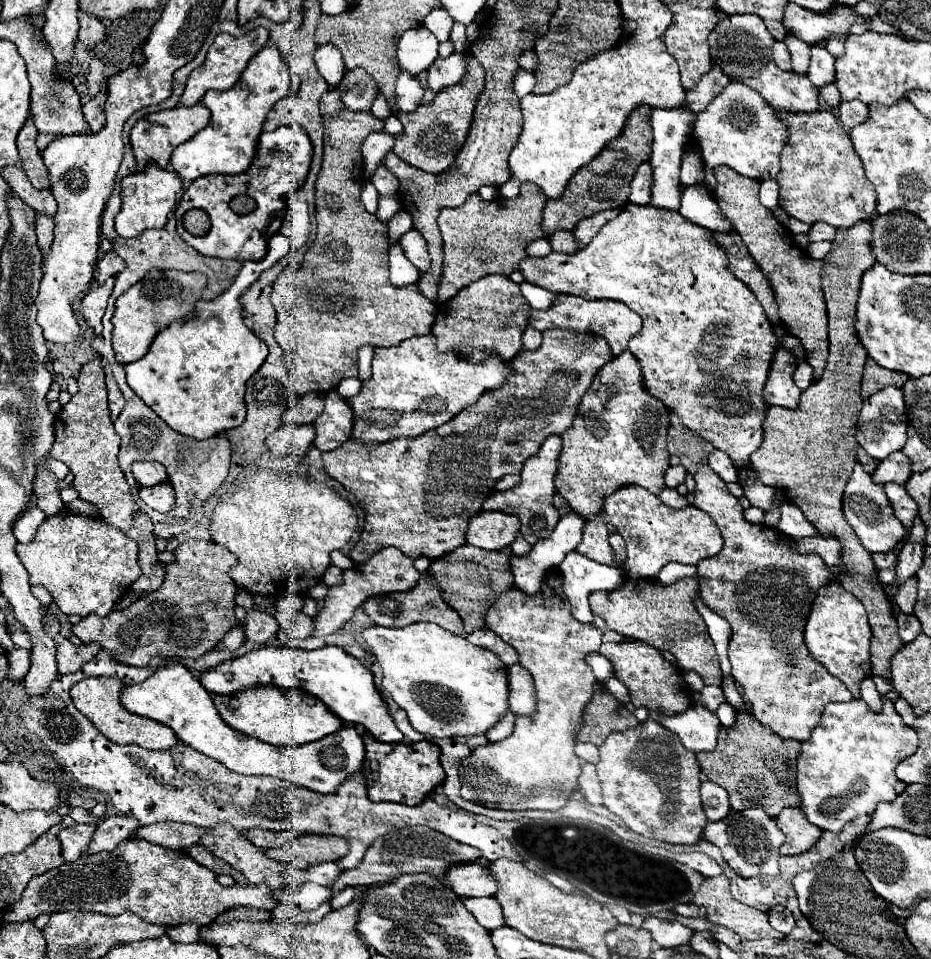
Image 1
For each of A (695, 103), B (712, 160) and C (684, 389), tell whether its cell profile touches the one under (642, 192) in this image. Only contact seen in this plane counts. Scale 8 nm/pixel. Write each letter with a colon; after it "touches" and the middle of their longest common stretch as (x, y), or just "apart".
A: apart
B: apart
C: touches (638, 205)

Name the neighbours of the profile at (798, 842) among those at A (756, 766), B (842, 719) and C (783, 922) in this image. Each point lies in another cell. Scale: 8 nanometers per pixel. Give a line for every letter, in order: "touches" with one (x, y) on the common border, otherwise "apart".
A: touches (786, 808)
B: touches (809, 821)
C: apart

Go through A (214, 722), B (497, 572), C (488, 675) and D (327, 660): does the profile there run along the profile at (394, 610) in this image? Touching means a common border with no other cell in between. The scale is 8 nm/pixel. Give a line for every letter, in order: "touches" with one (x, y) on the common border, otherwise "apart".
A: apart
B: touches (447, 602)
C: touches (422, 621)
D: apart

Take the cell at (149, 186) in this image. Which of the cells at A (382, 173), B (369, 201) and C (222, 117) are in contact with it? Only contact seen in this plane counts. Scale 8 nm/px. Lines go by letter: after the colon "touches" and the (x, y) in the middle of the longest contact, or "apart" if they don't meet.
A: apart
B: apart
C: touches (176, 173)

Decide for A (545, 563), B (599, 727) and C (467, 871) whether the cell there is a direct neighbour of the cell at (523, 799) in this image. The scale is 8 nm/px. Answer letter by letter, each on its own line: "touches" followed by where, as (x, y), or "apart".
A: touches (534, 594)
B: touches (582, 711)
C: apart

